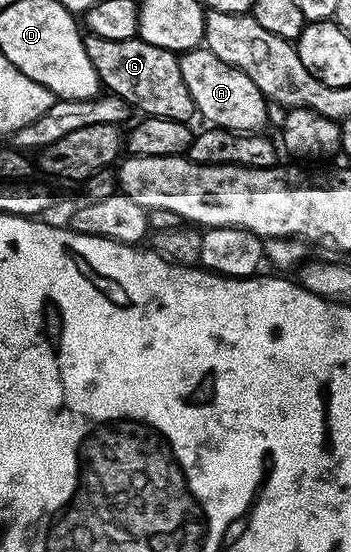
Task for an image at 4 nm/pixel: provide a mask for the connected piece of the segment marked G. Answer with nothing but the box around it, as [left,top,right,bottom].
[84,35,197,123]

